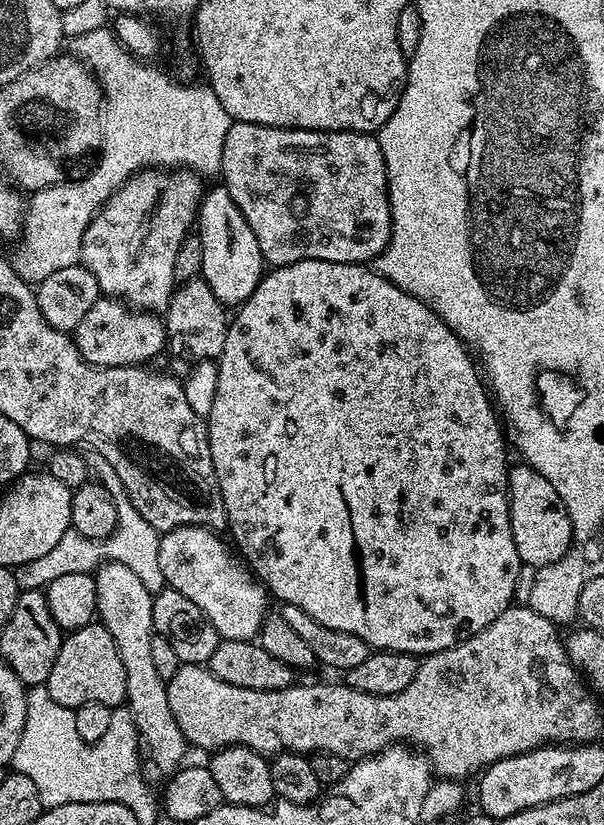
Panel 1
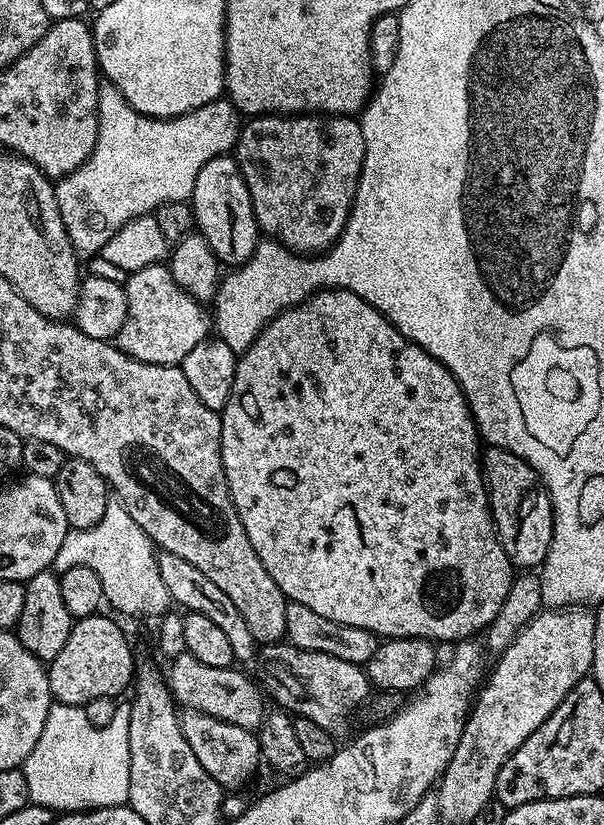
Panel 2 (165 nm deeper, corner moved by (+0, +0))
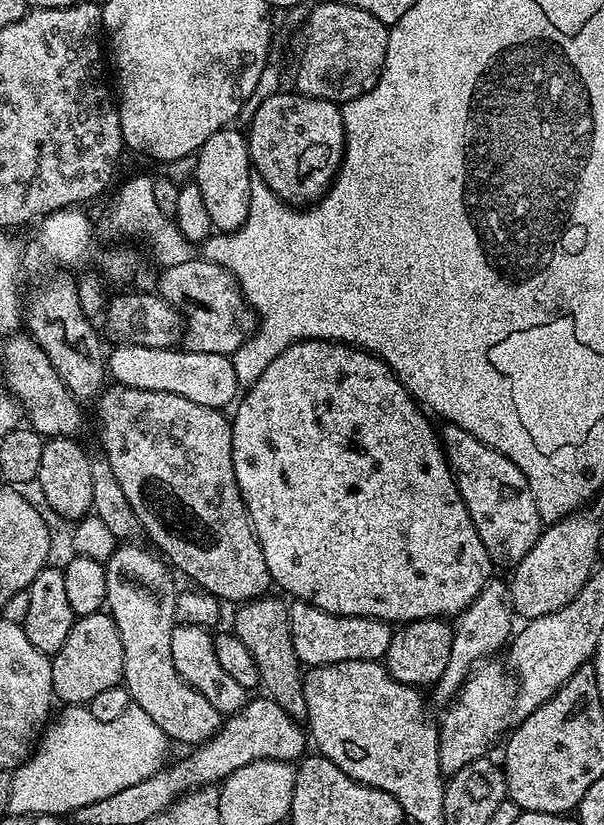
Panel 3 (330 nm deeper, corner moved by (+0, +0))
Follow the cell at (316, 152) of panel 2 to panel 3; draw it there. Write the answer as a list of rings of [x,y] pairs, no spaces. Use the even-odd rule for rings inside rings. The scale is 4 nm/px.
[[[292,90],[266,97],[257,106],[252,116],[252,125],[246,128],[248,158],[259,183],[265,184],[268,191],[286,204],[307,206],[316,203],[332,185],[344,157],[344,127],[340,110],[339,103],[299,95]]]

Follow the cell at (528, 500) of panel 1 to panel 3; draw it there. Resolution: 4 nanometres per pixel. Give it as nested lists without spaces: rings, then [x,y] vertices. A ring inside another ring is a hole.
[[[445,423],[443,427],[438,435],[444,445],[444,457],[452,467],[452,476],[462,494],[462,502],[466,502],[466,510],[470,510],[474,530],[478,530],[478,538],[482,538],[482,546],[486,546],[488,557],[496,566],[520,564],[522,558],[530,554],[542,531],[538,506],[522,470],[518,470],[510,458],[498,454],[498,450],[486,446],[474,438],[474,434],[456,424]]]

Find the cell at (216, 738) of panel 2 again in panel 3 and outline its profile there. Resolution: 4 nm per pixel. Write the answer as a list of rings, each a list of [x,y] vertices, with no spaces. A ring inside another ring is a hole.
[[[136,542],[121,543],[104,564],[108,595],[106,608],[112,621],[118,626],[118,634],[122,638],[122,658],[124,659],[122,683],[132,695],[133,705],[146,710],[146,714],[150,714],[150,718],[154,721],[154,726],[158,726],[158,730],[166,733],[169,741],[176,743],[177,740],[180,744],[188,744],[187,746],[199,746],[207,742],[220,729],[222,713],[214,710],[214,706],[210,706],[210,702],[206,702],[206,698],[202,698],[202,694],[198,694],[198,690],[190,687],[178,674],[170,658],[170,634],[177,625],[174,602],[178,585],[172,581],[173,573],[169,565],[151,547],[139,548],[138,545],[139,543]]]

